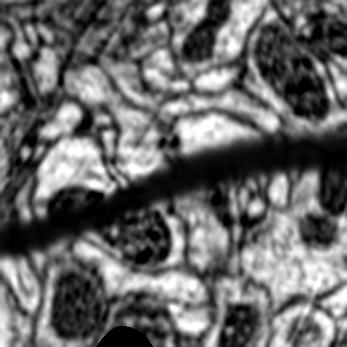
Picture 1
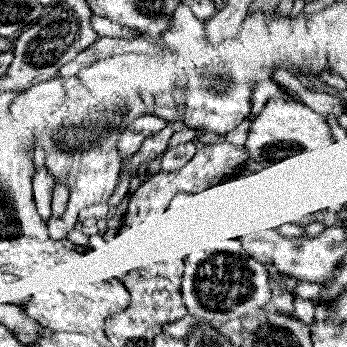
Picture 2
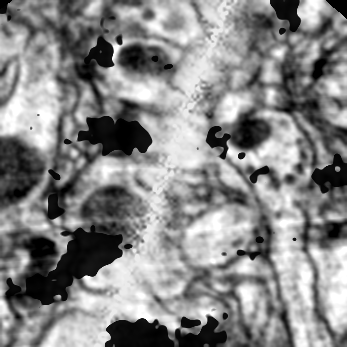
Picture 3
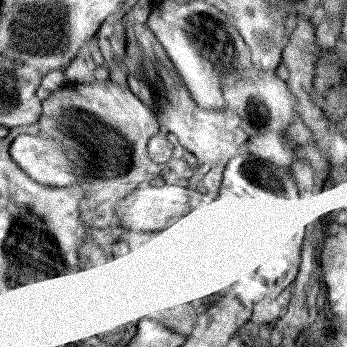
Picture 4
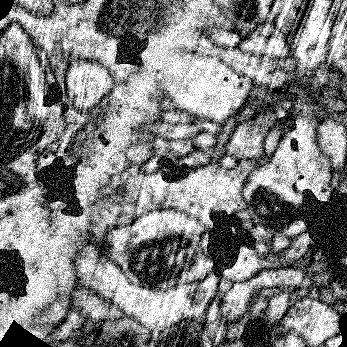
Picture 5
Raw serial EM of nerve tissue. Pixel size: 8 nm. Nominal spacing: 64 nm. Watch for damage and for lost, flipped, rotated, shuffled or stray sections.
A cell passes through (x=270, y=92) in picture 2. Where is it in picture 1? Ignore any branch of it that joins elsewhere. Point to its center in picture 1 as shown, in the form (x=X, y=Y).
(x=95, y=121)

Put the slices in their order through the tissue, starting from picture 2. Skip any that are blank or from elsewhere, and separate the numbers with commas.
2, 1, 5, 4, 3

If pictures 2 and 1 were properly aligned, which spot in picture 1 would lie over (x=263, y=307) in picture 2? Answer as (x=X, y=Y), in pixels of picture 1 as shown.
(x=89, y=240)

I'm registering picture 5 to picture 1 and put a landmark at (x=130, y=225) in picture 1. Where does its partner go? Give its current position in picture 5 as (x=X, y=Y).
(x=172, y=254)

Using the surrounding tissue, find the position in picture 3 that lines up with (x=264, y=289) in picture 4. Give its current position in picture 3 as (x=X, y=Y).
(x=296, y=184)

